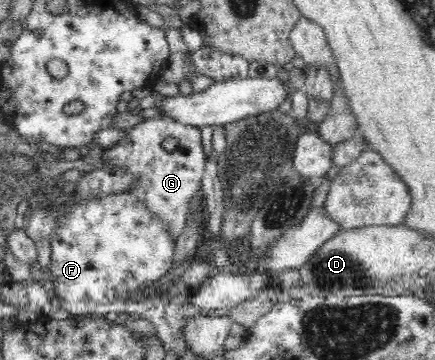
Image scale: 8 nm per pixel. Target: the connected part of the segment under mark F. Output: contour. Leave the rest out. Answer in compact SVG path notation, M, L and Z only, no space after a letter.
M127 191L109 197L76 201L69 208L67 216L62 228L50 242L50 280L55 292L58 292L60 298L64 298L66 302L94 300L94 304L106 304L106 308L110 306L110 317L115 319L120 308L112 310L112 304L124 302L126 296L134 294L144 282L154 282L170 270L175 240L170 237L165 224L153 218L146 206L140 205L136 197Z

